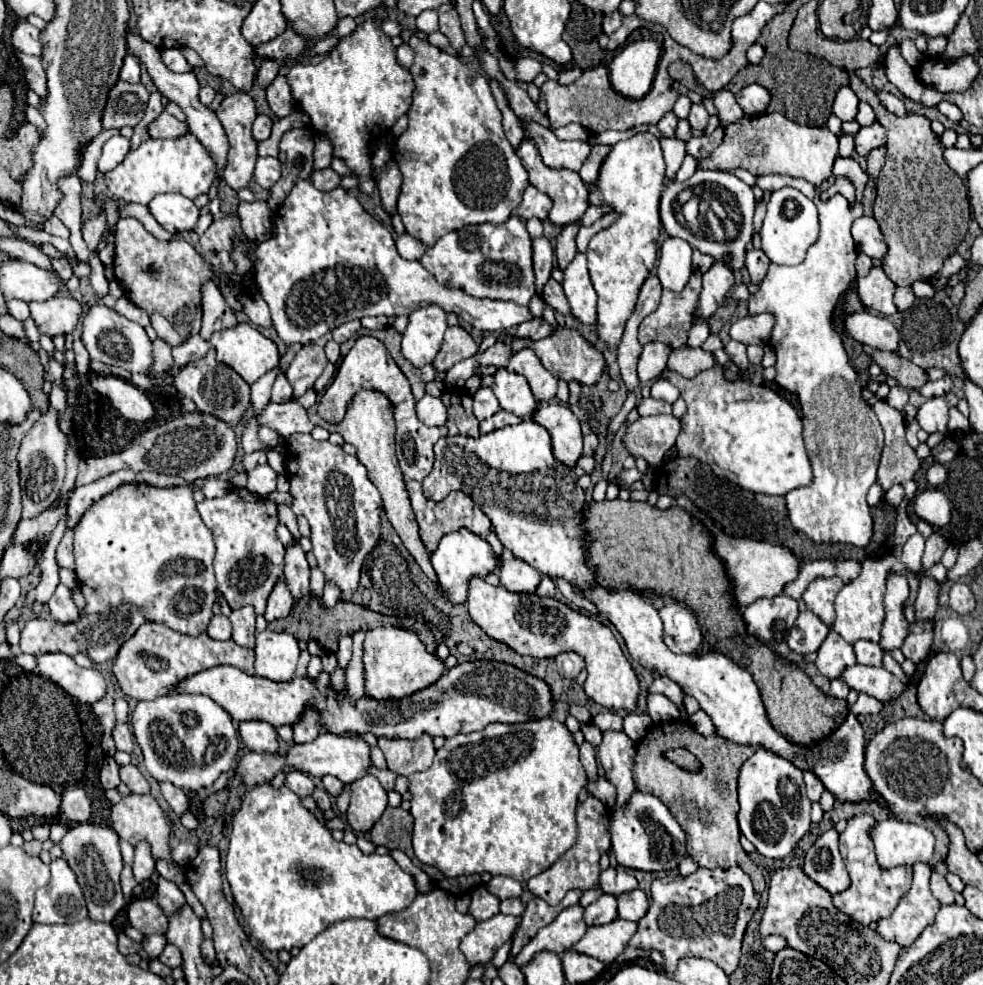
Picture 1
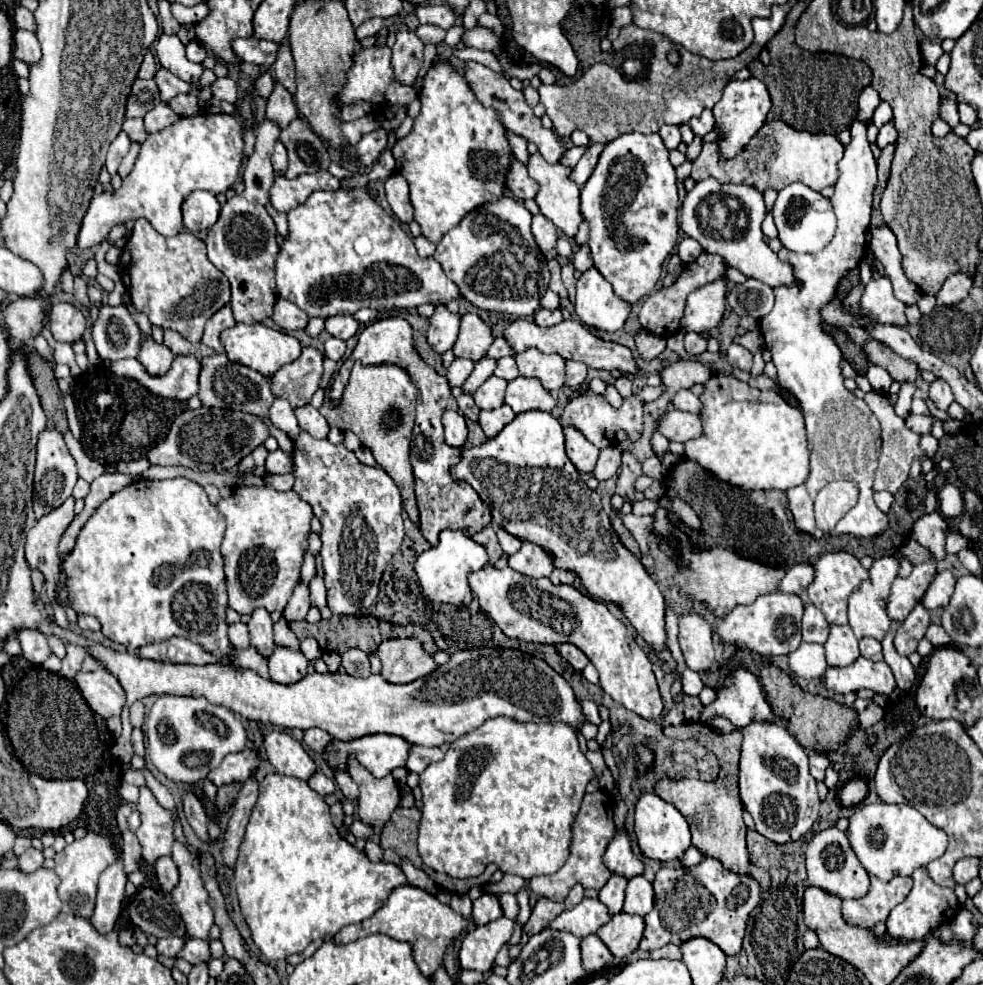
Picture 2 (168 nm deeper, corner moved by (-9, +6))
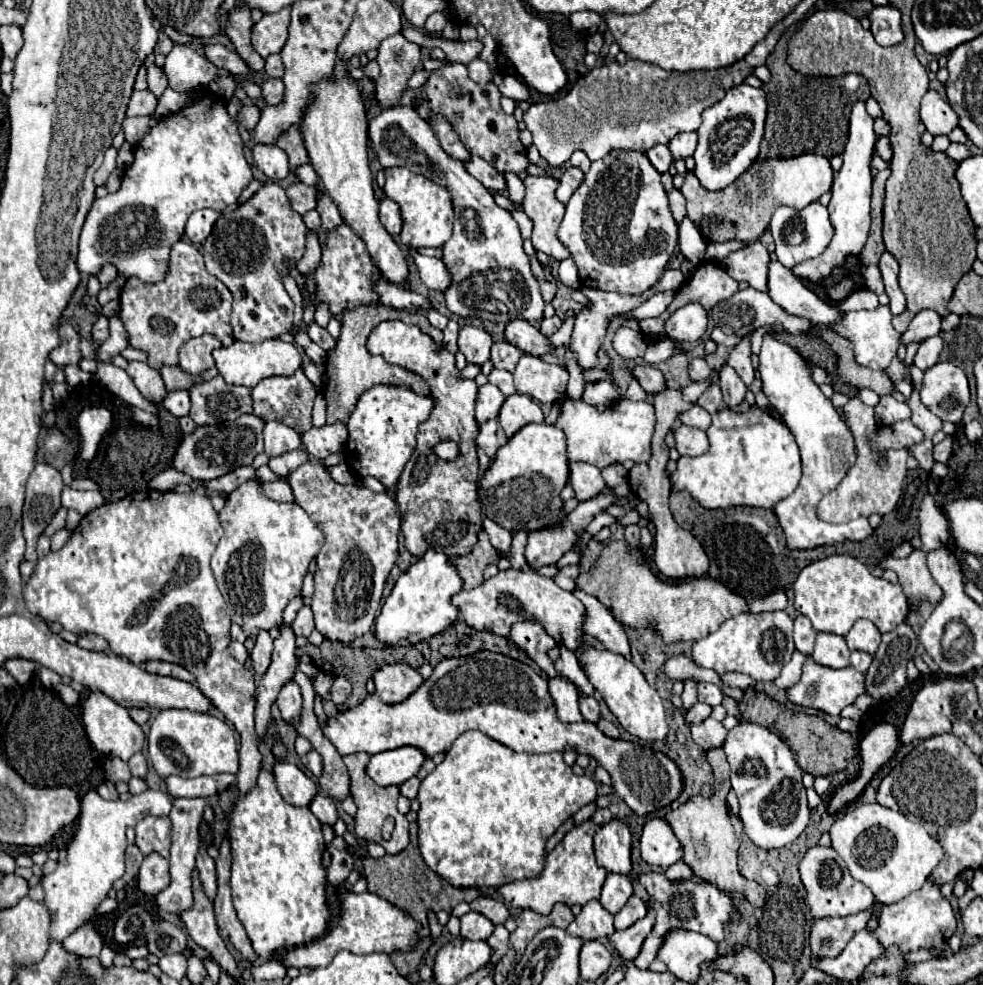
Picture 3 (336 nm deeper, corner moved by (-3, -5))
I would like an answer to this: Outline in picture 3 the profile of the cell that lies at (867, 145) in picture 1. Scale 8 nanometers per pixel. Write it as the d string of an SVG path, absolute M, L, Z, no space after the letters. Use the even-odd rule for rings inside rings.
M879 137L879 141L877 141L877 155L883 159L883 161L891 161L891 157L893 157L893 153L891 153L891 143L889 143L889 137Z

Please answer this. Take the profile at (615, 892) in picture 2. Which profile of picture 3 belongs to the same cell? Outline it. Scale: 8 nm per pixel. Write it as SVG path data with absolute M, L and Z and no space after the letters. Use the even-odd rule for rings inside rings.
M609 873L607 881L603 885L601 897L599 901L603 903L603 907L611 913L617 913L619 909L623 909L623 905L627 903L627 899L633 895L633 885L631 879L627 875L617 875L617 873Z

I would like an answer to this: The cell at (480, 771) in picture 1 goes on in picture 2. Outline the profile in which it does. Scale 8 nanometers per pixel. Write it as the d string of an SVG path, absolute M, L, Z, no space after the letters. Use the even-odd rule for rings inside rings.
M505 716L491 718L483 726L475 728L473 732L469 732L469 734L457 738L455 742L451 742L449 750L445 752L445 758L441 762L435 762L435 764L427 766L419 774L419 788L423 790L423 808L421 808L423 818L421 818L421 826L419 826L419 854L421 854L421 858L427 866L431 866L437 872L445 872L449 876L455 876L455 878L479 876L479 874L483 874L487 864L497 864L501 868L501 872L517 874L517 876L523 876L525 880L529 880L533 876L539 876L539 874L553 874L569 858L569 846L571 846L571 838L573 838L573 824L575 824L575 818L579 814L581 800L585 796L585 786L593 776L595 776L593 766L585 758L585 754L581 752L581 748L577 744L575 728L571 728L569 724L565 724L565 722L531 724L531 722L517 722L517 720L505 718Z

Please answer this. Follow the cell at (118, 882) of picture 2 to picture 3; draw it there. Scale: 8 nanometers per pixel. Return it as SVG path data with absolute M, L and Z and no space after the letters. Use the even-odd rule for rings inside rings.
M93 921L85 923L73 935L65 937L65 941L61 941L61 945L67 953L79 955L79 957L97 957L97 953L101 953L101 947L103 947L101 937L93 927Z

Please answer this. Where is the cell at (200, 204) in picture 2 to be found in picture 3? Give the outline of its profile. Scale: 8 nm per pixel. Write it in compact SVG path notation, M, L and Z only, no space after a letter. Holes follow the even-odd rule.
M199 209L199 211L195 211L195 213L189 217L189 221L187 221L187 231L185 231L187 237L189 237L195 245L205 243L205 239L207 239L207 235L211 233L217 217L219 217L219 215L217 215L217 211L213 211L213 209Z

